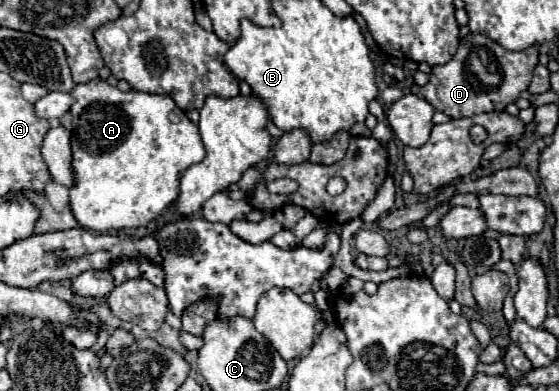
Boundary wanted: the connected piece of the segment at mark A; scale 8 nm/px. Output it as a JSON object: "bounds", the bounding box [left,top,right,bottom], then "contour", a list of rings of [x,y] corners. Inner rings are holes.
{"bounds":[70,80,206,232],"contour":[[[90,80],[86,84],[76,84],[72,90],[74,96],[74,106],[70,108],[72,112],[72,176],[74,176],[74,184],[70,186],[70,208],[74,218],[78,220],[78,224],[86,230],[94,230],[94,232],[106,232],[106,230],[126,230],[126,228],[138,228],[138,226],[146,226],[150,224],[168,204],[172,204],[178,198],[178,184],[180,184],[180,176],[182,172],[192,166],[198,164],[206,152],[204,152],[204,144],[202,138],[198,134],[198,126],[192,124],[186,114],[174,104],[174,100],[170,96],[164,94],[150,94],[150,92],[138,92],[138,90],[130,90],[130,92],[120,92],[118,88],[110,86],[106,80]]]}

